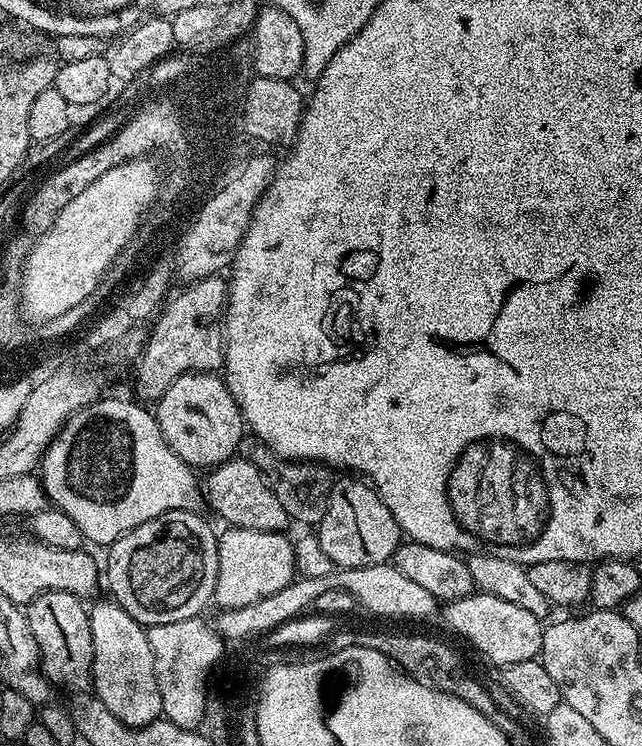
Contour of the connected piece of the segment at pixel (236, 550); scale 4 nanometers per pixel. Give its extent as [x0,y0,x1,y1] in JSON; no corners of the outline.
[214,527,297,609]

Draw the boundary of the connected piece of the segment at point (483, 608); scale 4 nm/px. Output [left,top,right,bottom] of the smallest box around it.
[443,591,545,666]

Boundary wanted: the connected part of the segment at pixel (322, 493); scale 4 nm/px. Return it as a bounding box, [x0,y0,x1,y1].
[238,434,334,526]

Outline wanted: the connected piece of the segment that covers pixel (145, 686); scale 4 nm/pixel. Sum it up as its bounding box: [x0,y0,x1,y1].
[89,598,163,728]

